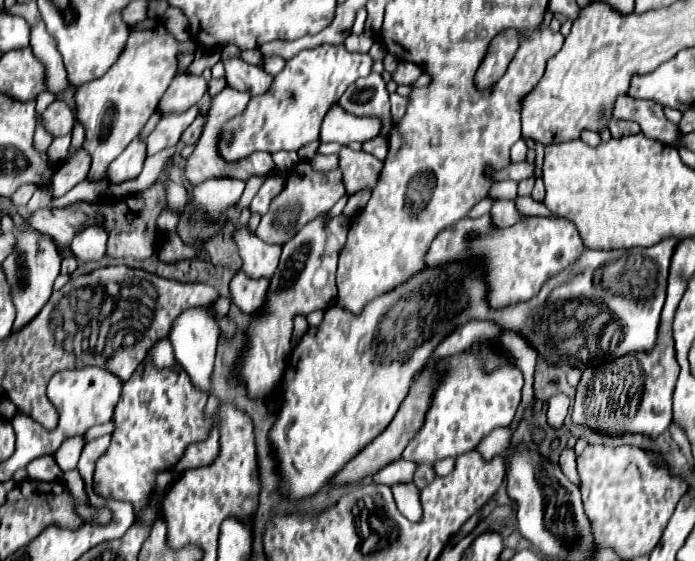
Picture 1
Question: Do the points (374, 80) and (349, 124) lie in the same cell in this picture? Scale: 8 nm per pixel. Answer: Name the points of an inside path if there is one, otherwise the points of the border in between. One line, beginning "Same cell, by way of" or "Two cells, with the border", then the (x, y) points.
Two cells, with the border (337, 104), (341, 109), (359, 117), (381, 118), (384, 121), (384, 127), (380, 136)

